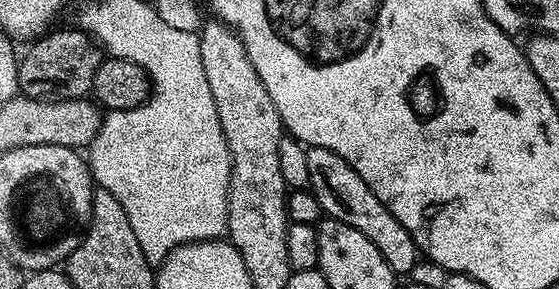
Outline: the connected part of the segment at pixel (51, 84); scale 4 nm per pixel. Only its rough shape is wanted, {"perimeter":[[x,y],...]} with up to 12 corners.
{"perimeter":[[45,32],[21,54],[27,97],[82,99],[104,50],[89,32]]}

